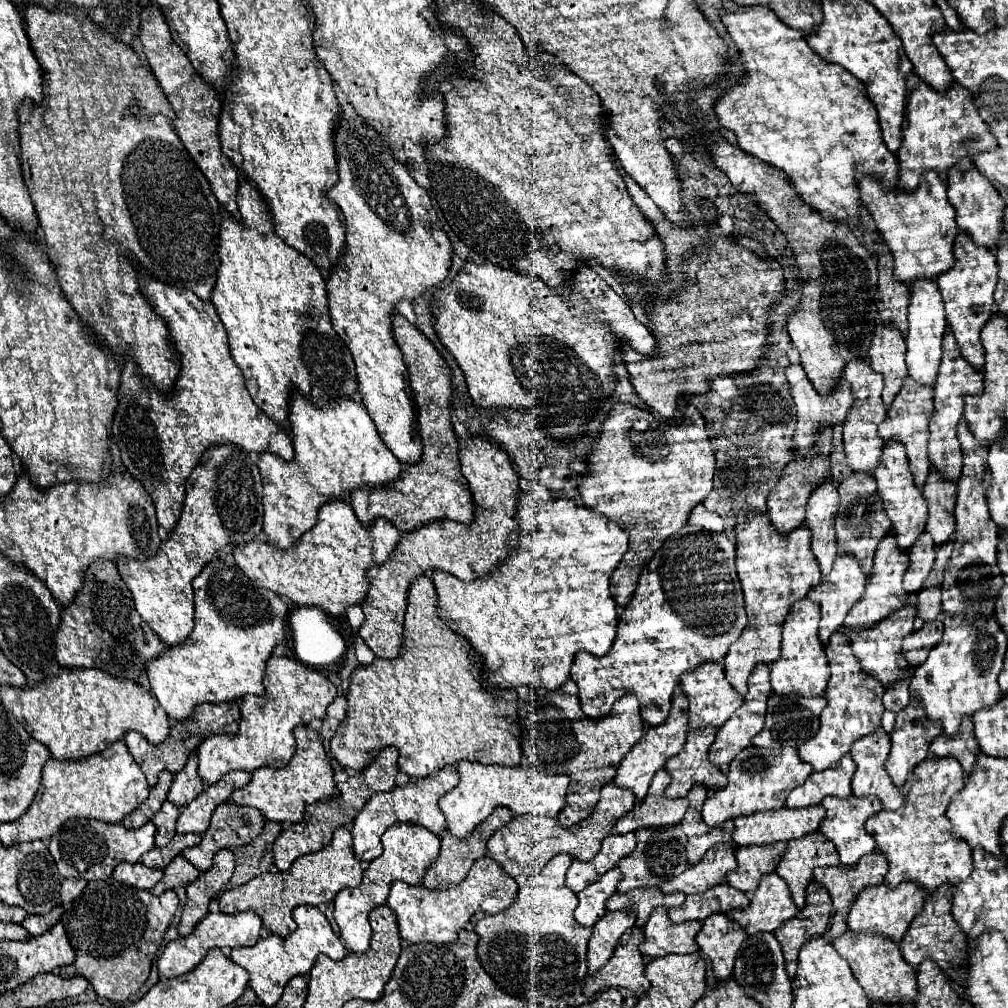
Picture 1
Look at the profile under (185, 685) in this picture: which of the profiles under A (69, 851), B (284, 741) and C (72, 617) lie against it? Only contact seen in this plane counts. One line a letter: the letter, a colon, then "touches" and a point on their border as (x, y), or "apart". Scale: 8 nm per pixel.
A: apart
B: touches (261, 682)
C: touches (155, 658)

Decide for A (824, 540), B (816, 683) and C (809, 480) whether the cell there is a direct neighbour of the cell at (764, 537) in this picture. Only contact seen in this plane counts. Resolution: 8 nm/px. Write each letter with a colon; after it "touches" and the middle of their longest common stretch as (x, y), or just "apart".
A: touches (810, 543)
B: touches (780, 635)
C: touches (777, 529)

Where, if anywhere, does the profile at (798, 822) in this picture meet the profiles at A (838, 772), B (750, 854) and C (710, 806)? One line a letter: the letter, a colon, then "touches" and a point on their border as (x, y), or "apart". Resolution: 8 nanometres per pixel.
A: touches (801, 807)
B: touches (763, 845)
C: touches (758, 812)

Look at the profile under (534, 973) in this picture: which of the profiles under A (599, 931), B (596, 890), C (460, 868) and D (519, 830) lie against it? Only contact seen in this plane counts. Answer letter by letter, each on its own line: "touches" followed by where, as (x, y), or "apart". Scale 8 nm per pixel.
A: touches (586, 951)
B: touches (575, 917)
C: apart
D: touches (547, 862)

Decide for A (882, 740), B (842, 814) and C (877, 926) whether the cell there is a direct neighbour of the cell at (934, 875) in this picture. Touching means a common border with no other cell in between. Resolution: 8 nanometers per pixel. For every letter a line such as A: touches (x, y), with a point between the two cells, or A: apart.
A: touches (894, 810)
B: touches (868, 832)
C: touches (907, 881)

